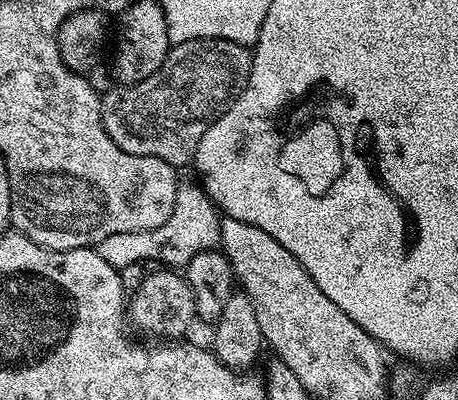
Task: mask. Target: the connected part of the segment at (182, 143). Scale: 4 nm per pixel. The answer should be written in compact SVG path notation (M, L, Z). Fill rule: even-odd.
M220 37L172 45L165 63L149 79L102 94L103 126L109 139L129 155L149 155L176 167L190 166L201 135L243 94L251 74L251 55L248 46Z

